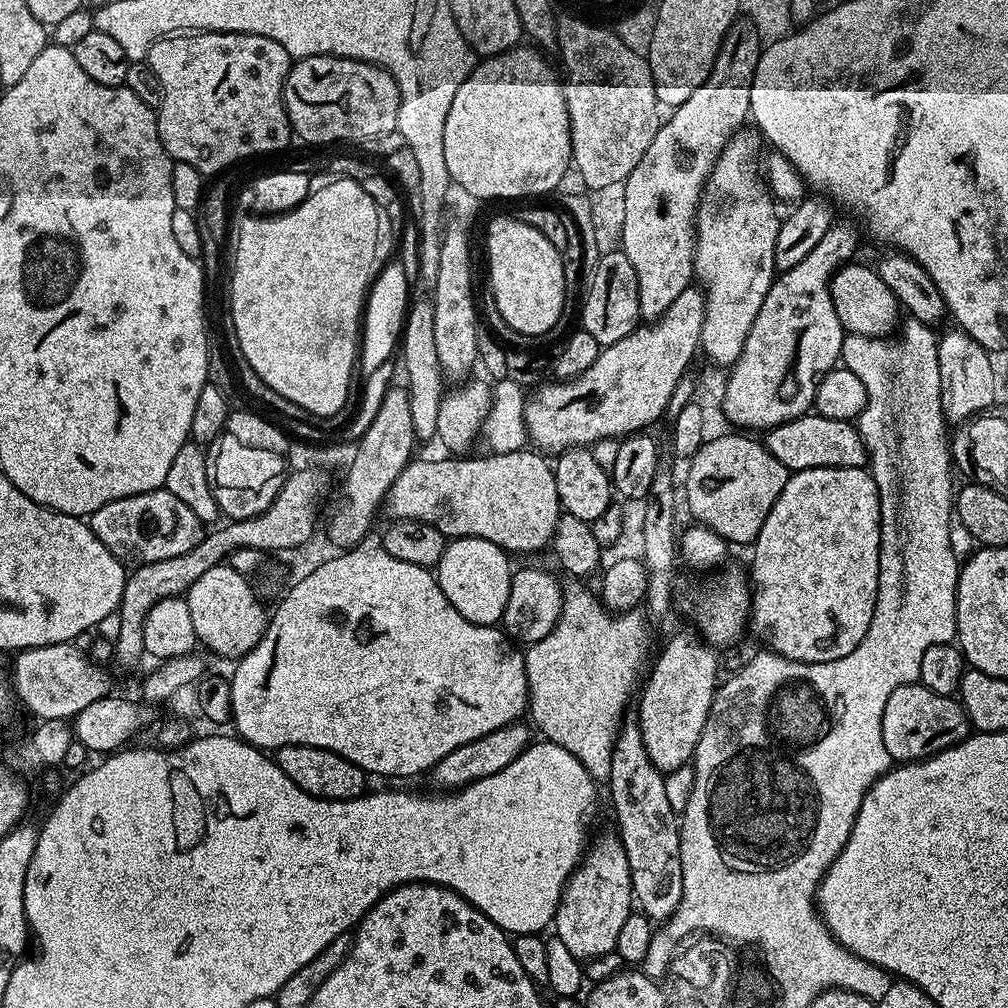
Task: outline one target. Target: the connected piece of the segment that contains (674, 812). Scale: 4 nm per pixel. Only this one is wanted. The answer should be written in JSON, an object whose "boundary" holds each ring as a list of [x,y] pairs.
{"boundary":[[[636,718],[625,719],[614,746],[610,764],[610,774],[606,781],[608,792],[612,795],[612,808],[616,811],[616,824],[622,846],[626,850],[626,862],[630,862],[632,879],[632,898],[635,907],[653,922],[671,920],[678,902],[682,902],[682,854],[680,853],[680,816],[678,808],[668,797],[668,784],[665,773],[659,772],[646,754],[646,742],[642,742],[640,721]]]}

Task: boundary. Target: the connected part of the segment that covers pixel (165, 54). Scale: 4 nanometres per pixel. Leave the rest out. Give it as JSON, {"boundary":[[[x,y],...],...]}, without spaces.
{"boundary":[[[196,32],[195,34],[169,34],[160,40],[154,41],[148,50],[148,67],[154,70],[158,82],[162,86],[162,102],[156,112],[156,125],[162,146],[168,151],[173,161],[194,166],[194,170],[205,174],[223,173],[223,168],[231,166],[235,160],[244,160],[247,156],[260,156],[263,152],[280,152],[291,140],[294,140],[294,133],[288,119],[288,112],[284,108],[284,83],[288,72],[294,63],[293,57],[288,55],[274,38],[266,38],[249,32]]]}

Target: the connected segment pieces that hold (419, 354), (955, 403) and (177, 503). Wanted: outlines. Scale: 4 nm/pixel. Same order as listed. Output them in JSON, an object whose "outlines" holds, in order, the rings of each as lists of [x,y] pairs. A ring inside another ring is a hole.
{"outlines":[[[[416,297],[411,301],[403,326],[400,340],[400,352],[404,354],[404,370],[406,372],[406,391],[409,396],[412,424],[417,441],[434,440],[437,435],[438,411],[446,394],[446,378],[441,370],[438,350],[434,337],[434,308],[431,297]]],[[[953,328],[937,339],[938,348],[938,374],[940,375],[940,397],[945,421],[967,422],[973,416],[987,412],[997,403],[996,400],[996,368],[992,365],[993,357],[987,349],[981,346],[971,335],[961,328]]],[[[165,487],[156,488],[146,494],[106,502],[106,506],[94,510],[91,516],[87,517],[86,523],[106,546],[106,550],[113,552],[121,562],[132,566],[162,562],[162,558],[175,558],[178,554],[186,554],[186,550],[194,550],[194,546],[198,546],[198,542],[206,535],[205,525],[201,524],[198,514],[194,514],[194,510],[190,510],[190,506],[182,502],[182,498],[174,498],[174,494],[170,494]]]]}

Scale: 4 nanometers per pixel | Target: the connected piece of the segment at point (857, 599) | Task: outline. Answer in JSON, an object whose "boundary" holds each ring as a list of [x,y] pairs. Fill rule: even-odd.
{"boundary":[[[867,467],[862,468],[811,468],[789,475],[782,494],[778,494],[778,502],[766,514],[766,522],[762,522],[762,530],[758,530],[758,538],[750,545],[752,552],[752,576],[750,572],[750,607],[748,609],[747,627],[761,640],[763,647],[769,652],[777,652],[780,656],[790,658],[794,662],[834,662],[834,658],[846,658],[866,638],[866,630],[870,630],[870,622],[874,618],[874,606],[880,593],[878,574],[880,573],[880,492],[872,473]]]}

